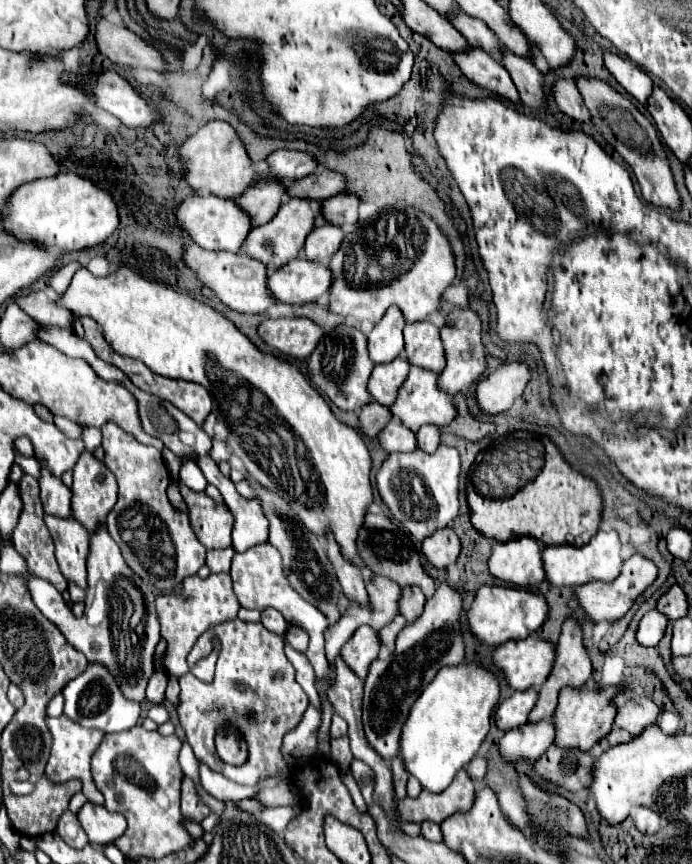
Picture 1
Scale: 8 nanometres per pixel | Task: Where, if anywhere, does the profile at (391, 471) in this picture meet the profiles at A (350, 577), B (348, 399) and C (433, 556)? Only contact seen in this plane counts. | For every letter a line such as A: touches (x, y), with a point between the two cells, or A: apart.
A: apart
B: apart
C: touches (433, 533)

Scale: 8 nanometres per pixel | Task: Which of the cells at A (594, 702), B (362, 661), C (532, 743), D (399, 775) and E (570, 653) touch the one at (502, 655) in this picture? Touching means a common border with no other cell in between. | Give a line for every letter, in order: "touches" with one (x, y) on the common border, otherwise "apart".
A: apart
B: apart
C: apart
D: apart
E: touches (551, 666)

